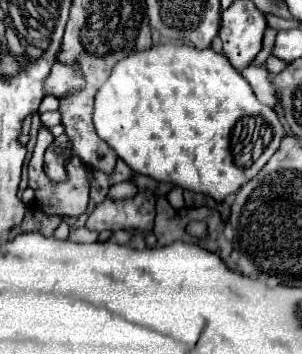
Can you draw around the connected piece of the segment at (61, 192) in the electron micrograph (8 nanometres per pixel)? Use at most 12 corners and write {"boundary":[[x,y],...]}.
{"boundary":[[46,126],[28,164],[32,206],[80,216],[88,206],[88,168],[70,166],[64,182],[44,172],[54,136]]}

